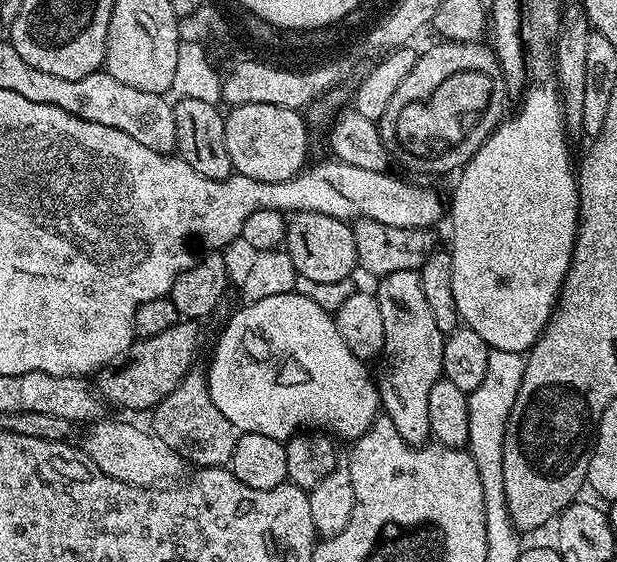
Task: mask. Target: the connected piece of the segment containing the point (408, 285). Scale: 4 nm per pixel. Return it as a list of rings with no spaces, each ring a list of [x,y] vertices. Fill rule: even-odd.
[[[399,270],[395,274],[387,274],[380,277],[375,295],[379,302],[379,311],[383,313],[383,334],[385,335],[385,351],[381,364],[381,377],[376,377],[377,393],[381,396],[381,408],[384,415],[395,422],[395,430],[399,430],[399,438],[403,442],[424,445],[430,439],[431,426],[427,412],[427,402],[430,401],[431,388],[437,380],[442,379],[443,373],[443,346],[446,333],[439,330],[435,317],[431,314],[431,305],[427,303],[427,297],[423,294],[420,271],[408,272]]]

